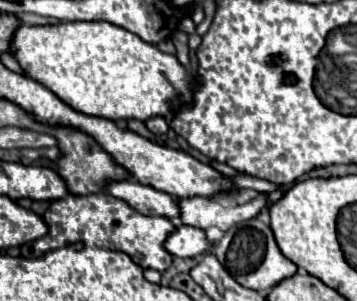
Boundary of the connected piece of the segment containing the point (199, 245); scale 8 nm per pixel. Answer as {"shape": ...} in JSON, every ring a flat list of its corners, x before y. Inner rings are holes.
{"shape":[[181,225,165,241,165,249,175,257,197,257,209,249,205,231]]}

